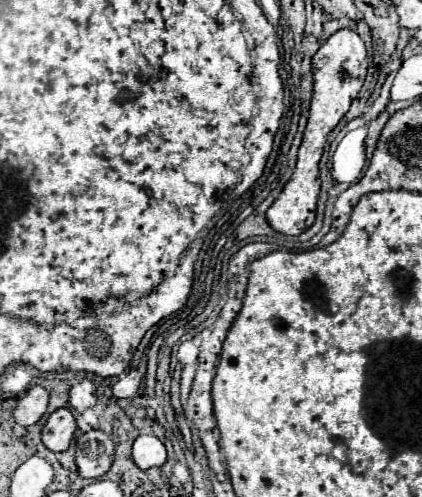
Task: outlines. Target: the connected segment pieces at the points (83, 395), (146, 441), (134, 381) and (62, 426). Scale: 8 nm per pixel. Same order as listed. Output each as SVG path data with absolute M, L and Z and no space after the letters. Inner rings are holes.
M81 380L79 384L75 384L69 390L69 404L77 410L77 412L85 412L87 408L91 408L97 402L95 398L95 386L91 380Z
M141 434L133 442L133 452L131 452L135 464L139 468L159 468L167 462L167 450L165 444L155 436L155 434Z
M131 368L131 370L123 372L119 376L119 380L113 384L113 396L115 398L135 396L137 390L139 390L139 384L141 384L141 374L135 368Z
M59 408L55 410L47 422L45 422L45 428L43 428L43 444L53 450L53 452L63 452L69 448L71 440L73 440L73 434L75 434L75 418L71 414L69 408Z

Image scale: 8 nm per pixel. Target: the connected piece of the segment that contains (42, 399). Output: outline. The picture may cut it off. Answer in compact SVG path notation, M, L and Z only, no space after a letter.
M41 386L29 388L29 392L19 400L19 404L13 410L13 418L21 426L33 426L41 420L49 404L49 394Z

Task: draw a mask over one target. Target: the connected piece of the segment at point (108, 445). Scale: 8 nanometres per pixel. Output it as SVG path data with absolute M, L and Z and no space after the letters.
M89 430L77 438L77 468L83 478L101 478L113 464L115 446L103 430Z

